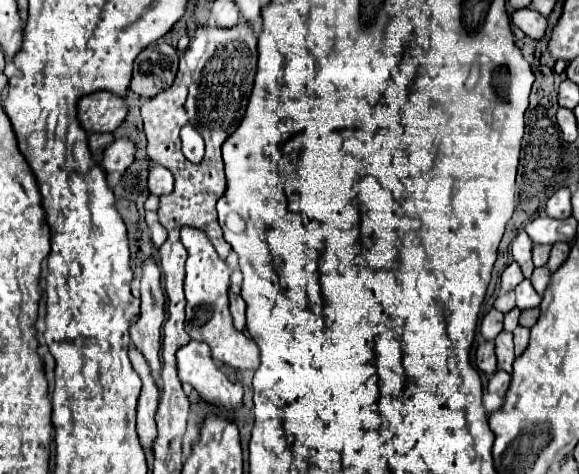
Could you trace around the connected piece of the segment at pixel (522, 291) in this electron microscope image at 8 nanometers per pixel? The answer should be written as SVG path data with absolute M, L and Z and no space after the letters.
M527 278L515 288L515 294L517 294L517 308L521 308L521 310L537 308L541 304L541 296L535 292L531 280L527 280Z

